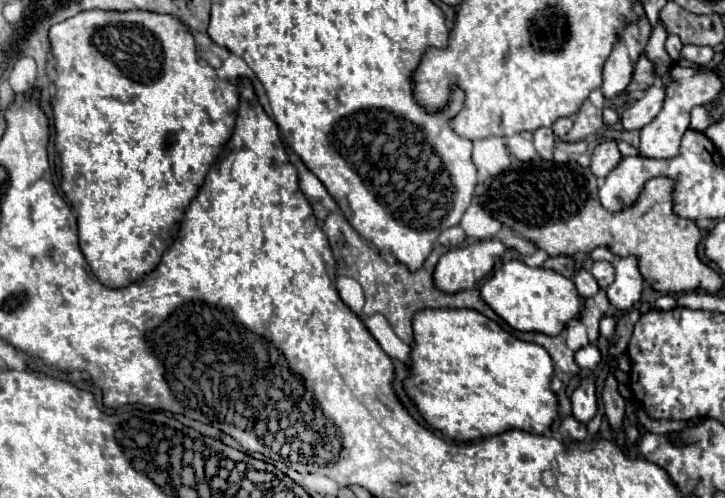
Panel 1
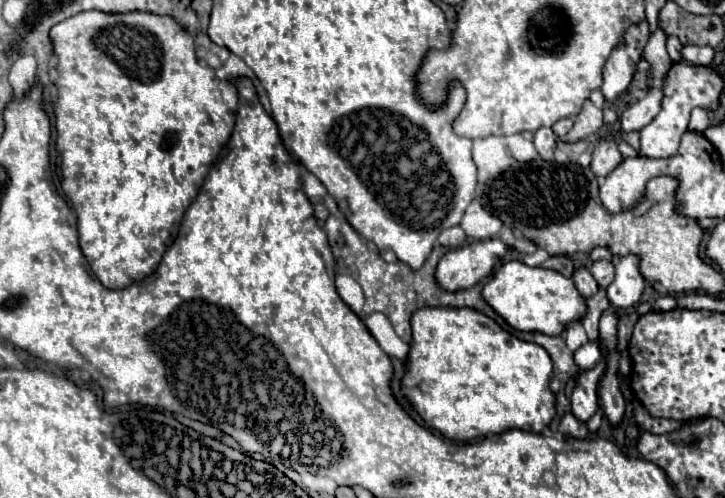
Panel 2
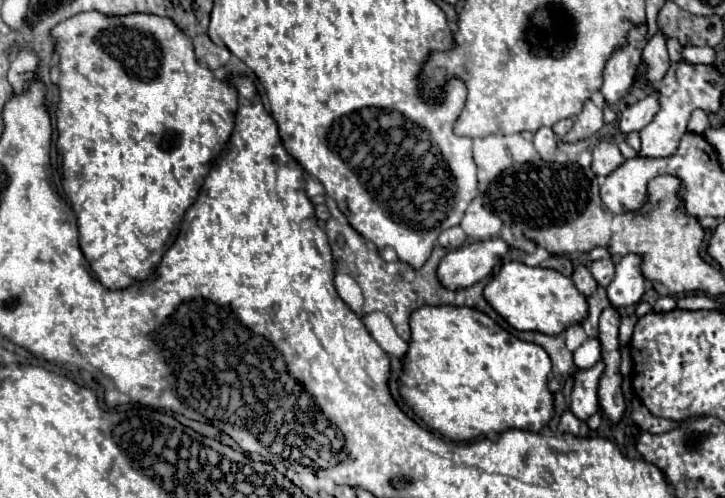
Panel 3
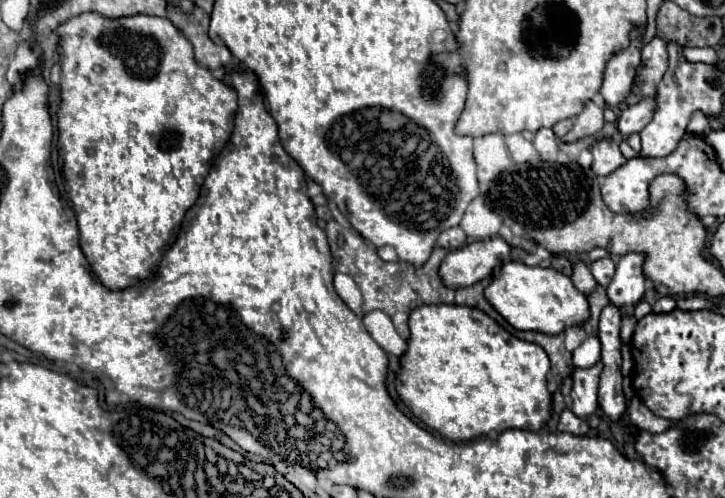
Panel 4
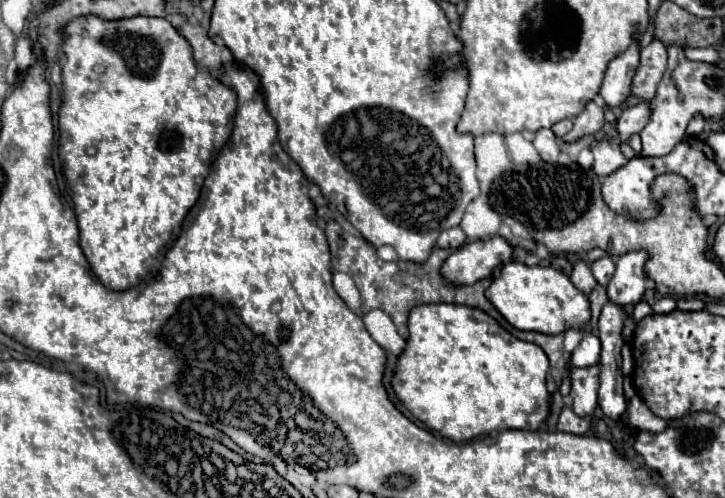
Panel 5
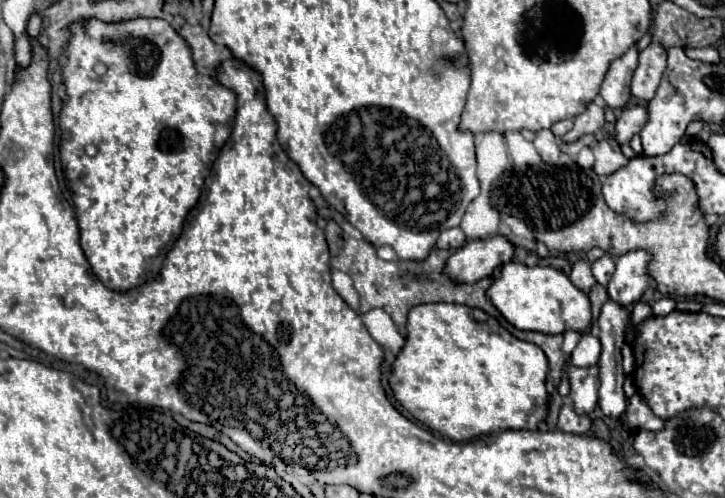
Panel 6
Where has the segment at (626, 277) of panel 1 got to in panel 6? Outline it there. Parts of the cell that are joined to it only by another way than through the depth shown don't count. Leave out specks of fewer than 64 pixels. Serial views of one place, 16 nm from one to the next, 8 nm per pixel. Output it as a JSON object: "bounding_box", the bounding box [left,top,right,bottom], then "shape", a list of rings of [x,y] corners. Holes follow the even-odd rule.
{"bounding_box":[608,250,652,306],"shape":[[[634,250],[616,258],[616,272],[608,284],[608,296],[624,306],[636,304],[650,282],[648,264],[652,254],[646,250]]]}

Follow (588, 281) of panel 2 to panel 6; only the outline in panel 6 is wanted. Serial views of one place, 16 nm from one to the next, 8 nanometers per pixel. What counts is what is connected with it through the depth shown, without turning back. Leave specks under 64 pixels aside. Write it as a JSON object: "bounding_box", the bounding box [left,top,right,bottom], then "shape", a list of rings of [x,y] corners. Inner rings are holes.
{"bounding_box":[570,260,596,292],"shape":[[[578,260],[572,264],[572,272],[570,272],[570,282],[574,286],[578,286],[584,292],[590,292],[592,284],[596,282],[592,272],[590,272],[590,264],[586,260]]]}

